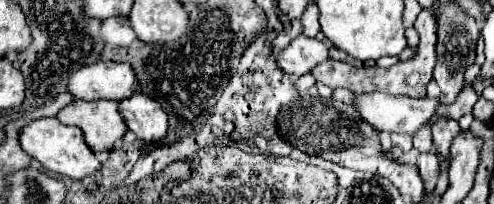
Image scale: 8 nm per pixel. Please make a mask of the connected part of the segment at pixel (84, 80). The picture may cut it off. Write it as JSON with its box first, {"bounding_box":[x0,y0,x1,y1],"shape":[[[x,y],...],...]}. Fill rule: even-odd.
{"bounding_box":[69,61,137,101],"shape":[[[99,61],[81,67],[81,71],[73,73],[73,79],[69,79],[69,93],[85,101],[123,101],[135,93],[135,87],[137,77],[133,67],[117,61]]]}

